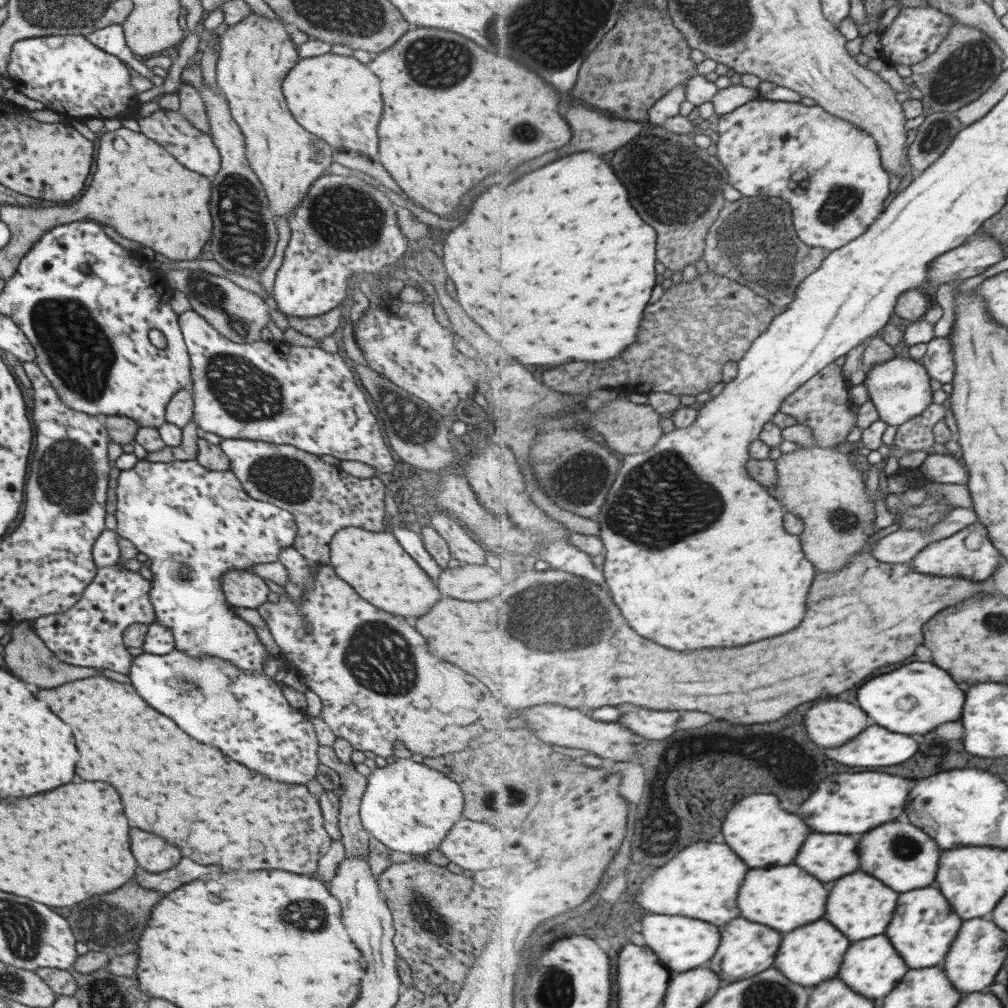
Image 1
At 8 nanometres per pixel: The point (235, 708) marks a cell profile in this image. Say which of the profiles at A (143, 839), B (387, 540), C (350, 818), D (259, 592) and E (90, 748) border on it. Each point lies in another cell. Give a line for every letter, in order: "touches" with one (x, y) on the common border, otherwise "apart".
A: apart
B: apart
C: touches (316, 754)
D: apart
E: touches (208, 744)

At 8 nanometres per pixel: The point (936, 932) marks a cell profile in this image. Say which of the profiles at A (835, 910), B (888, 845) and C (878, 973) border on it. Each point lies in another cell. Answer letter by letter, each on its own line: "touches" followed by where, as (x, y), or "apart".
A: touches (894, 914)
B: touches (914, 889)
C: touches (898, 951)

